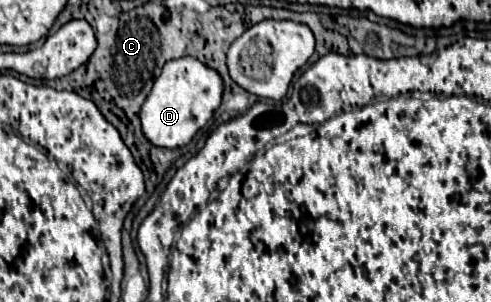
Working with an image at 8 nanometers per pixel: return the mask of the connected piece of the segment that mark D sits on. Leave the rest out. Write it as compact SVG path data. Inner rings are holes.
M183 57L167 61L159 79L141 107L143 135L155 145L165 149L177 149L195 137L195 133L213 117L221 103L223 79L217 71L199 63L195 57Z

